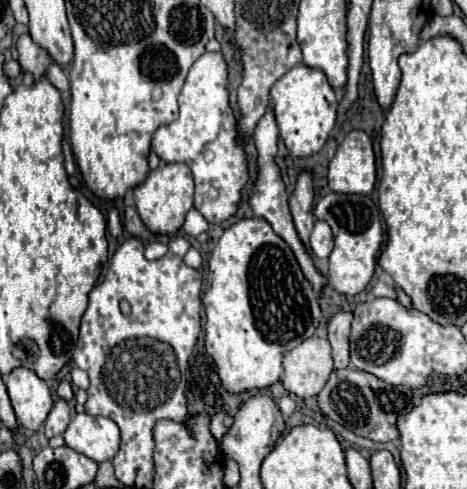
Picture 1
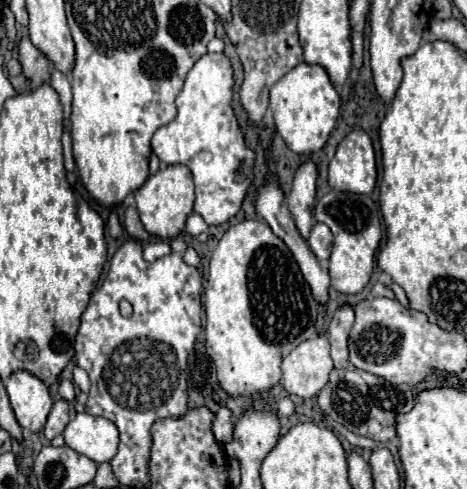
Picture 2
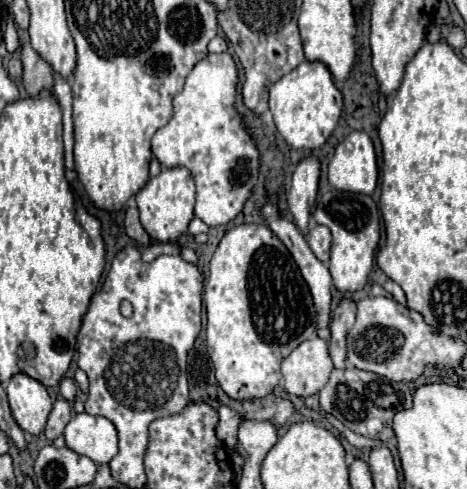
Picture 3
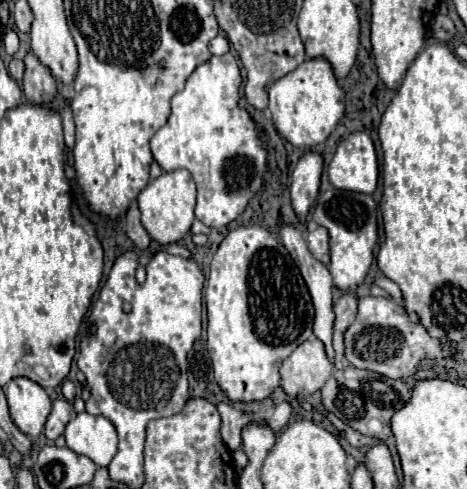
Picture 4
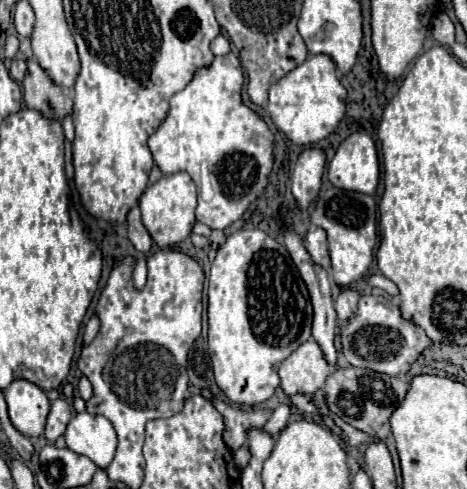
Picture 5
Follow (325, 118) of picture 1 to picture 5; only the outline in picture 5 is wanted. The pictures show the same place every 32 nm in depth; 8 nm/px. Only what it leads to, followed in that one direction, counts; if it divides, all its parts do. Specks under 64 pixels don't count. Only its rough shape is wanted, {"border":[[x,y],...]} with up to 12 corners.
{"border":[[312,54],[270,88],[268,114],[292,142],[324,140],[344,86]]}

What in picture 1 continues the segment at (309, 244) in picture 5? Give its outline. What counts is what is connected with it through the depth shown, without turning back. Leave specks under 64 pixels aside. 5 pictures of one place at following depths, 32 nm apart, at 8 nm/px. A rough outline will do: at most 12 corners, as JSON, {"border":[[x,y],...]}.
{"border":[[316,222],[310,234],[310,248],[326,266],[334,246],[328,224]]}

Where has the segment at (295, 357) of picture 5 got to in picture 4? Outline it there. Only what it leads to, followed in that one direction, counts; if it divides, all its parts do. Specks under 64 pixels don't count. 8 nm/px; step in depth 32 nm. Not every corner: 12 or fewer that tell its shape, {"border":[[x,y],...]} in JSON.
{"border":[[306,340],[280,366],[288,396],[310,396],[334,364]]}

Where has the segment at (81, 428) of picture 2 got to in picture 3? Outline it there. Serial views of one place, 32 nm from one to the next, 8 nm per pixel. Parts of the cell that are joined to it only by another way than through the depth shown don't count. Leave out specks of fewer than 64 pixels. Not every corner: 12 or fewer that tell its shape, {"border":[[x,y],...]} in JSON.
{"border":[[76,414],[64,430],[66,446],[98,466],[118,452],[114,424]]}

